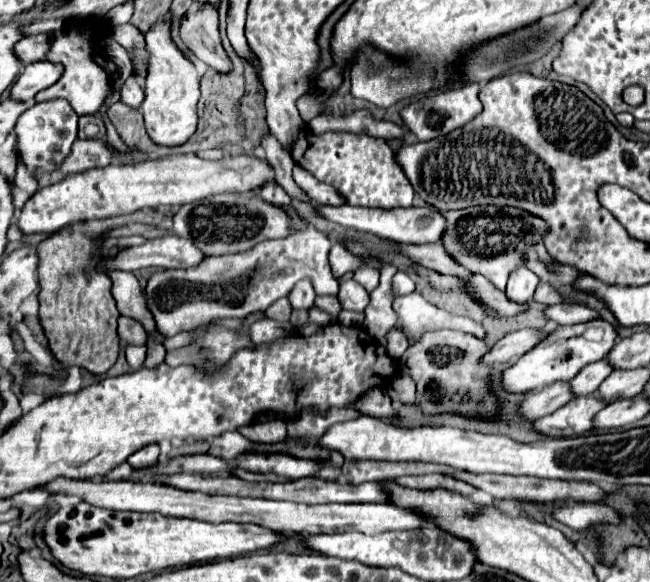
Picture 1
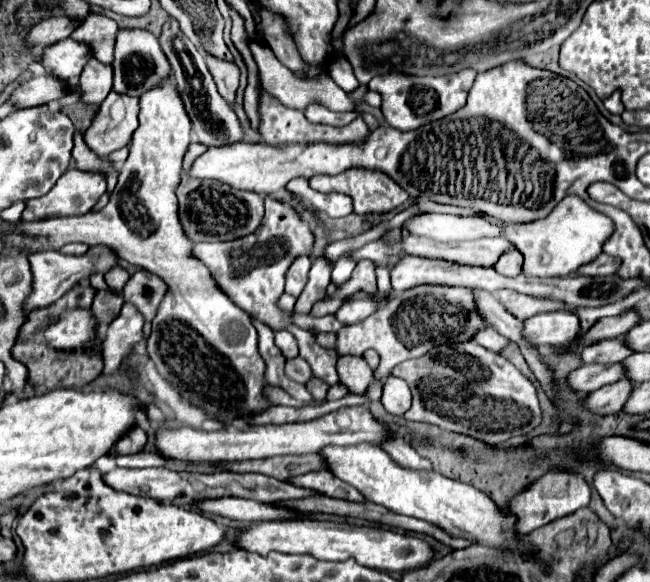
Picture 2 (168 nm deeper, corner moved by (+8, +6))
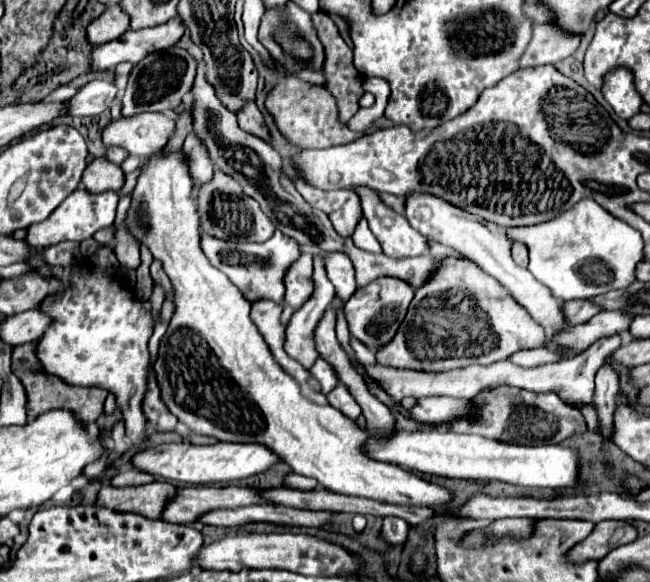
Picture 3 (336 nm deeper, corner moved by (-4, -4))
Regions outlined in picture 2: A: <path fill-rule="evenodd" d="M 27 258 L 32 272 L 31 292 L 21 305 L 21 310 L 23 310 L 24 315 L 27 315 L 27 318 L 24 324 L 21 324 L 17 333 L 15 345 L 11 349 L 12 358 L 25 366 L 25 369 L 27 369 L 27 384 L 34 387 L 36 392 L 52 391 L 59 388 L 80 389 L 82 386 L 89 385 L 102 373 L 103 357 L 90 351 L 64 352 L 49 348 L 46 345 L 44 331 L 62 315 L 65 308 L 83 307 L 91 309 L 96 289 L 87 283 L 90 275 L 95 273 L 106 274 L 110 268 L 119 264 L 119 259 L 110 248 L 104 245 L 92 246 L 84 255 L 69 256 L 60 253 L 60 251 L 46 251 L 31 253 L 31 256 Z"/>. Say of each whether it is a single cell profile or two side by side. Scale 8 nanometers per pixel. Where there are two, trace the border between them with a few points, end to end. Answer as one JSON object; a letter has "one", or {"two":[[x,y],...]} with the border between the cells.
{"A":{"two":[[86,281],[84,280],[74,285],[50,306],[32,310],[27,315]]}}

